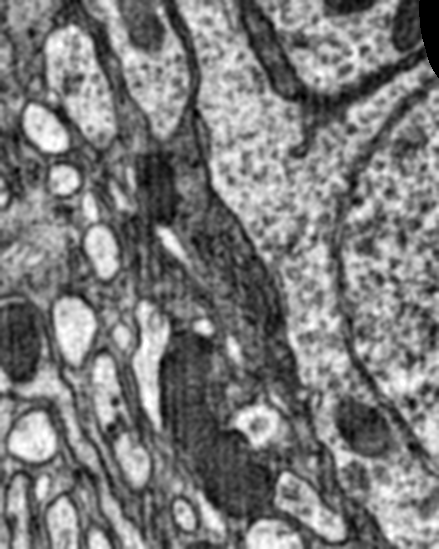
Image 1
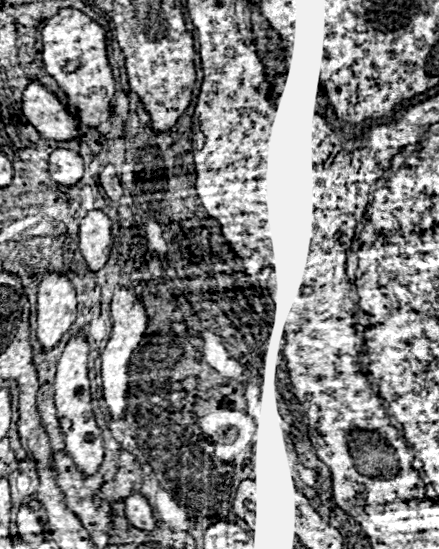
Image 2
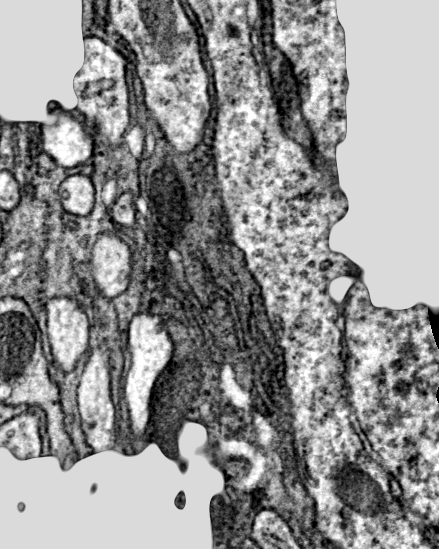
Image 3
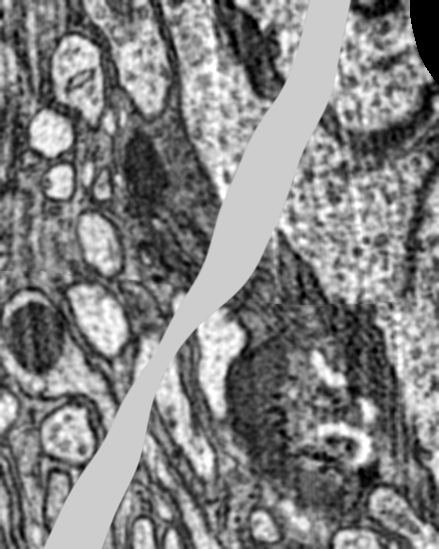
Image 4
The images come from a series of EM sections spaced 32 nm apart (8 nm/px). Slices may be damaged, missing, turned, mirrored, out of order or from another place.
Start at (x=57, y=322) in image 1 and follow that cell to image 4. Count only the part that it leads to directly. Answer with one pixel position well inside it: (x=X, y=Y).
(x=97, y=310)

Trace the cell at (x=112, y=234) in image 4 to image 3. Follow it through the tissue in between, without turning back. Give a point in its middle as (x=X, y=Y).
(x=112, y=265)

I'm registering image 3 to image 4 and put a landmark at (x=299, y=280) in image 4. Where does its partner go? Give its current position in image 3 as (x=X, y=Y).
(x=249, y=299)

